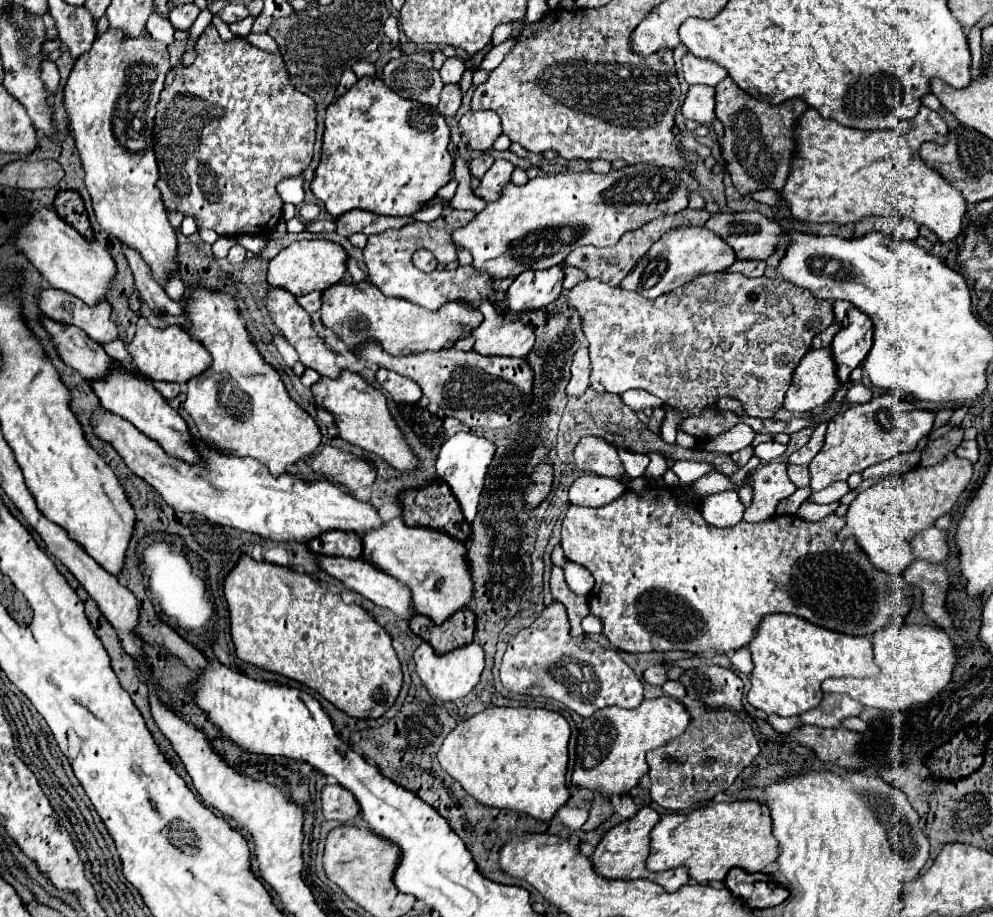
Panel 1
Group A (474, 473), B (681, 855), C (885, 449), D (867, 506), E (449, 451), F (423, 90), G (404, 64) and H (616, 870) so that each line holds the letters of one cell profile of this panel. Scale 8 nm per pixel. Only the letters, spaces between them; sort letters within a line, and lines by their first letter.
A E
B
C
D
F G
H

